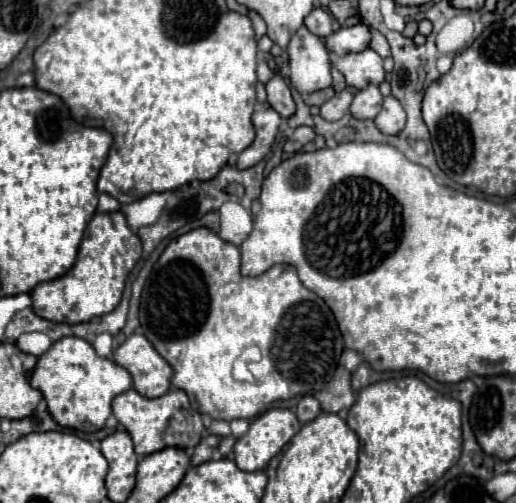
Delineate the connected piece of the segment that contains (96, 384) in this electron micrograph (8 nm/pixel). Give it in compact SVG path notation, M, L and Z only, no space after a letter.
M66 336L56 340L52 348L38 358L30 384L44 394L48 412L60 426L80 432L96 432L104 428L112 414L112 400L132 388L132 376L114 360L98 356L92 344L84 338Z

